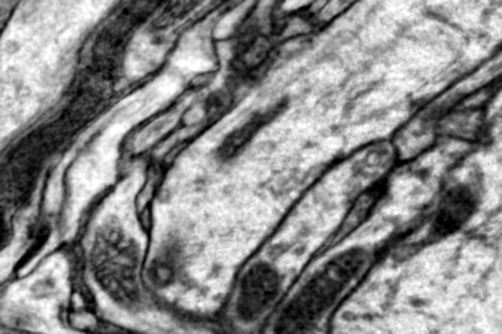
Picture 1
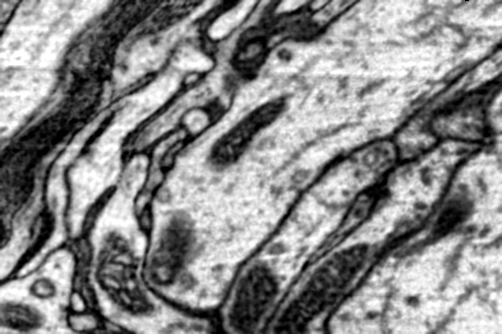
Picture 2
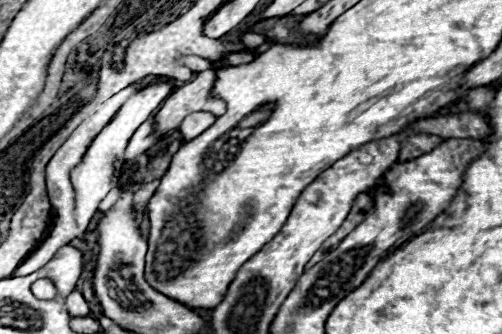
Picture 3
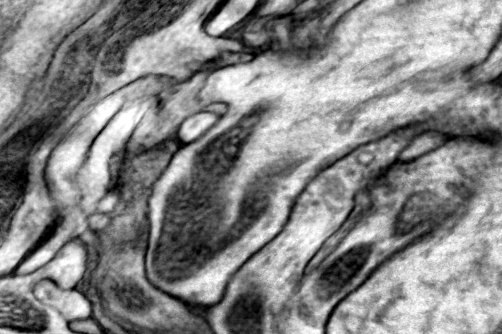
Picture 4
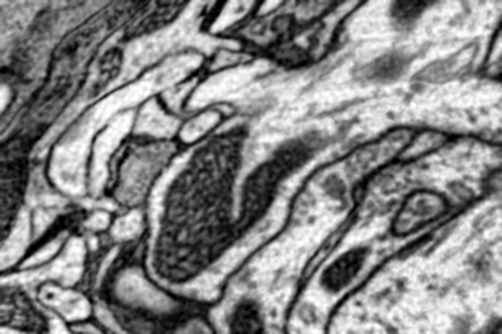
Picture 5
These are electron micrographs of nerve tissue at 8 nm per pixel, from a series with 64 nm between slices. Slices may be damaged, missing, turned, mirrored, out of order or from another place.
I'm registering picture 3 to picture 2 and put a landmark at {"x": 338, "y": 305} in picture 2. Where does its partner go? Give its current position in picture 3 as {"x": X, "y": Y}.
{"x": 338, "y": 305}

